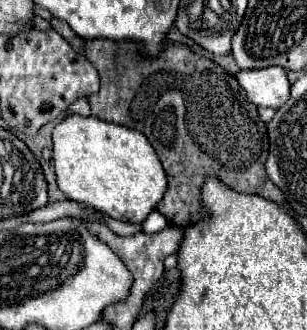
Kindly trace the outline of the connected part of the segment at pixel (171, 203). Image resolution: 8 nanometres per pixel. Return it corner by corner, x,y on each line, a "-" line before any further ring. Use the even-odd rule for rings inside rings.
93,39
85,41
83,45
85,57
95,65
95,69
101,75
99,93
89,97
91,113
107,123
137,129
149,139
169,177
169,189
157,205
157,211
163,213
171,225
187,227
207,217
205,207
201,203
201,187
207,175
215,175
223,185
239,193
261,195
279,205
285,201
283,193
275,187
275,183
271,183
271,179
265,173
265,161
269,153
267,127
259,119
257,107
245,97
235,75
227,73
221,65
213,63
211,59
193,53
185,45
171,45
157,59
137,59
137,55
133,53
133,43
115,45
107,39
-
119,53
121,59
113,61

